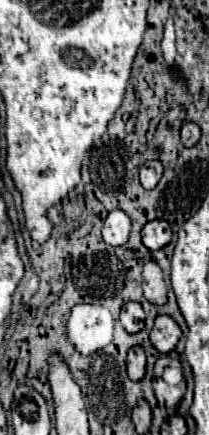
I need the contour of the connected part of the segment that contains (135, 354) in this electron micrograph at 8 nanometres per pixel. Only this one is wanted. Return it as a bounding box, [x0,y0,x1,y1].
[128,347,146,381]

